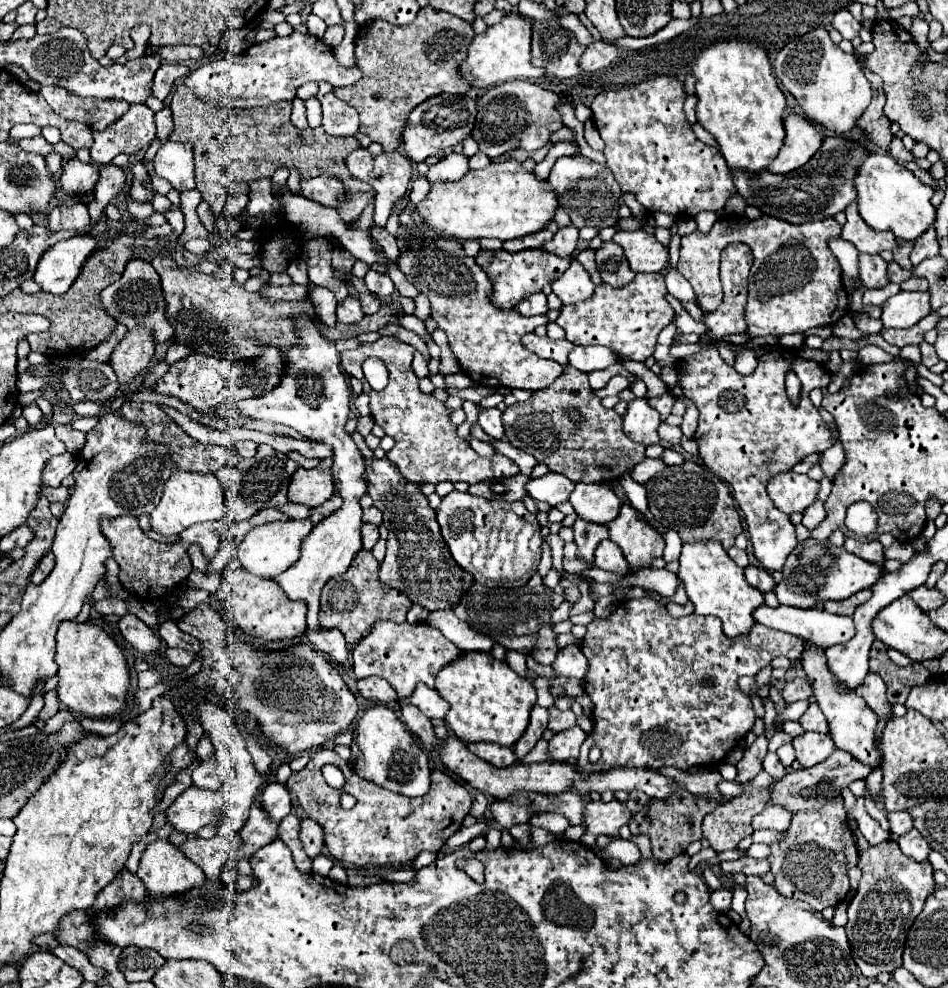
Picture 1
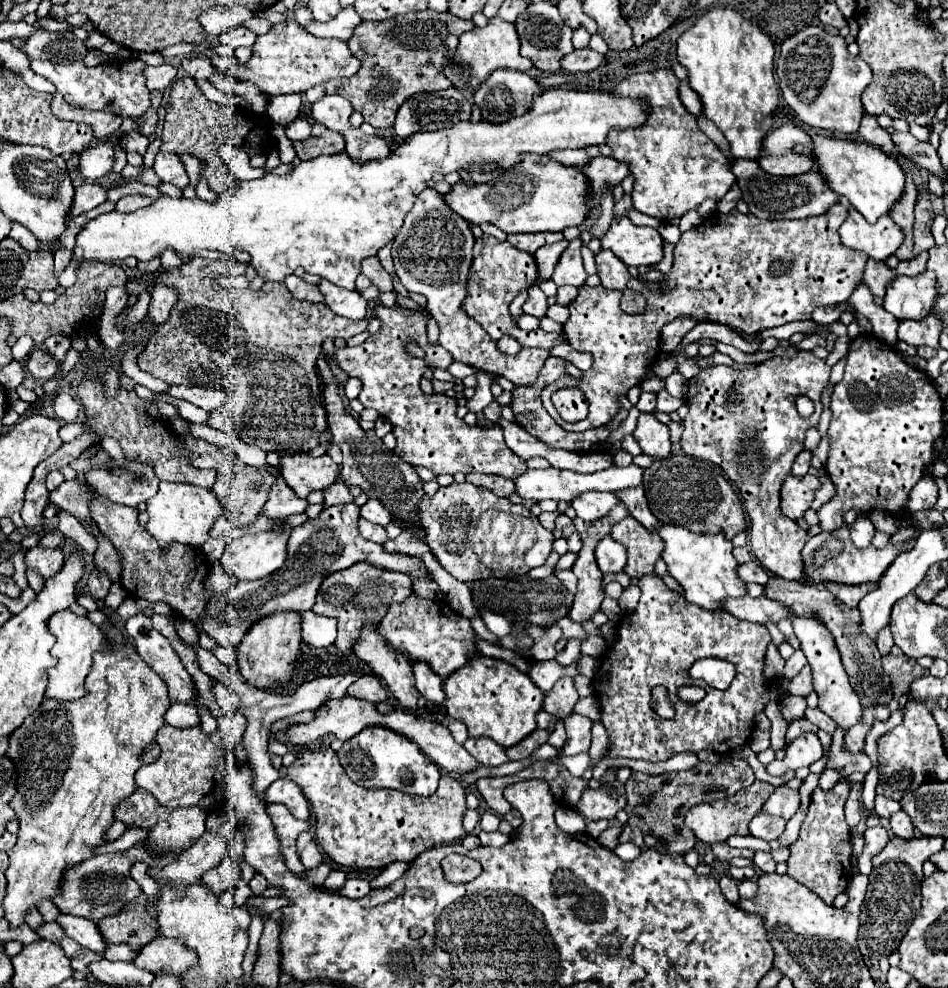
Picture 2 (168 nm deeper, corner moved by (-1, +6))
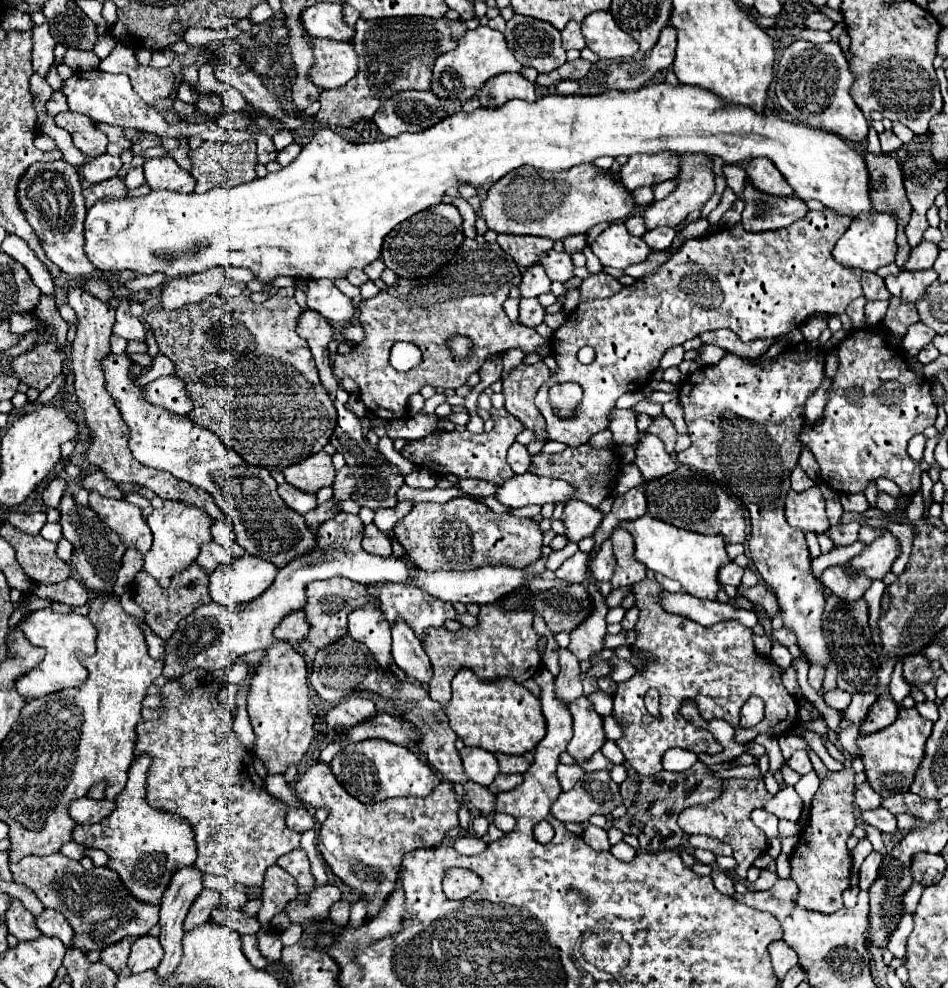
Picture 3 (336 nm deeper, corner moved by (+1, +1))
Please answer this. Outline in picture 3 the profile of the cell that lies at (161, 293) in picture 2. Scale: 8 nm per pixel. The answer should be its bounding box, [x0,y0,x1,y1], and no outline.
[163,267,231,311]

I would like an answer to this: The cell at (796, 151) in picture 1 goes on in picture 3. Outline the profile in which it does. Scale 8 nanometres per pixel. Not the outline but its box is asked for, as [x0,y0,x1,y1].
[745,157,793,197]

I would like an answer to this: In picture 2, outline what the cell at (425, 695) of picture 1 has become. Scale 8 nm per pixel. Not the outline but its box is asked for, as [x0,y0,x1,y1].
[413,662,445,704]

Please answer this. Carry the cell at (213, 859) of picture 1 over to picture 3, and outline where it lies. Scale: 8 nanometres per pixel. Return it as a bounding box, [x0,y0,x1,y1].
[9,853,159,951]

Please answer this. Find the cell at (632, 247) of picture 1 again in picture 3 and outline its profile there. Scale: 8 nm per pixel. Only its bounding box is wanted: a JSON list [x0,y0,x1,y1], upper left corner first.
[589,225,651,269]

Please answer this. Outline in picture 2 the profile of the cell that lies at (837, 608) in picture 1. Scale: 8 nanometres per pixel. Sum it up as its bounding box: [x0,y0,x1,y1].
[825,582,877,608]

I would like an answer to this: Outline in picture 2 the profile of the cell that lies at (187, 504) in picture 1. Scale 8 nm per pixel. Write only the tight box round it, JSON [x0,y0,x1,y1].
[147,482,223,546]

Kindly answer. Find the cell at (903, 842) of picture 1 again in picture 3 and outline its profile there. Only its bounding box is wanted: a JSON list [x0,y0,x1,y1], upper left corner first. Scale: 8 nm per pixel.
[861,807,897,833]

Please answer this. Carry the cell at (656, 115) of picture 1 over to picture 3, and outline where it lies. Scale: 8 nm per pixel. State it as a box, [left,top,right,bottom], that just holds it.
[643,153,715,229]

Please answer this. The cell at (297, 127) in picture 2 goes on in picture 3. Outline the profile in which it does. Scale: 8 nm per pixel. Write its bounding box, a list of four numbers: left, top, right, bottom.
[277,143,301,167]

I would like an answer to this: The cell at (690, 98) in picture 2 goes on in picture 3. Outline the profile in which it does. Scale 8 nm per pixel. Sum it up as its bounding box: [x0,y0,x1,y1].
[85,83,871,283]

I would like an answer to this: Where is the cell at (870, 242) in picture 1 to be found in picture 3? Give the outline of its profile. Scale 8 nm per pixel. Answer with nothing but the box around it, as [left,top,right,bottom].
[833,213,897,271]

